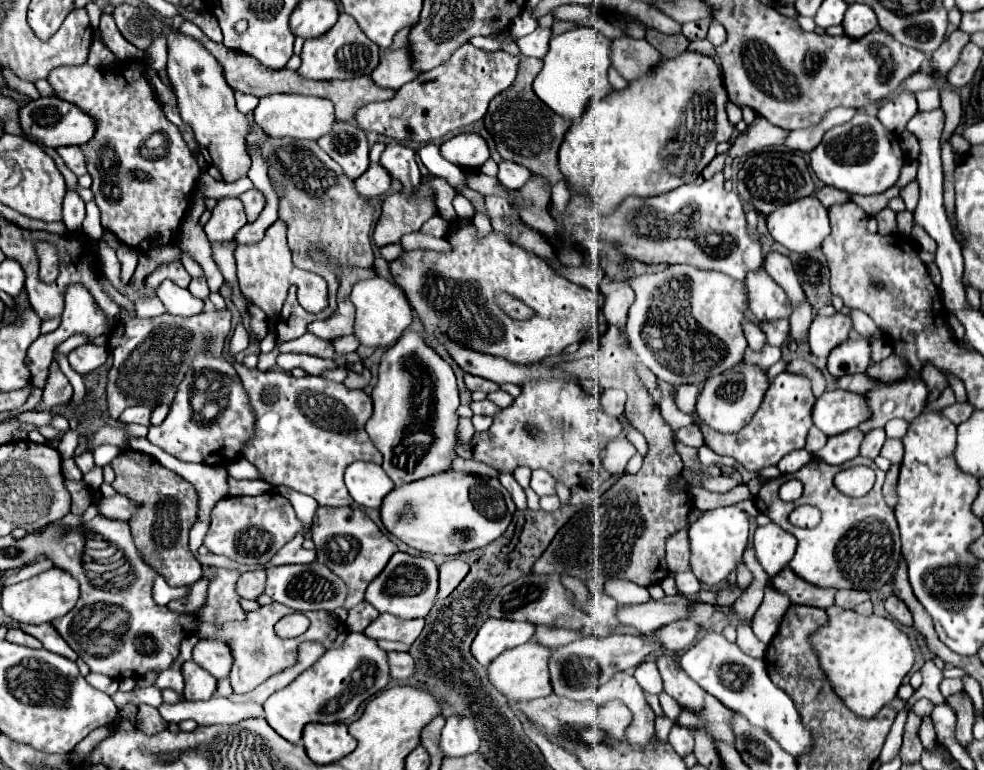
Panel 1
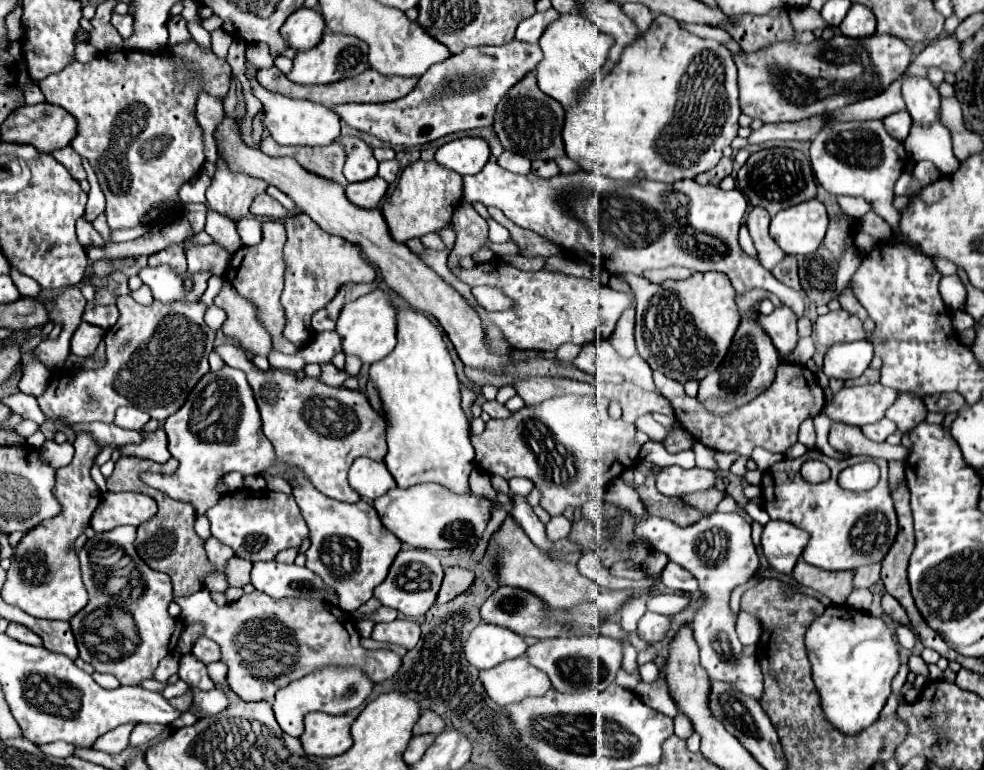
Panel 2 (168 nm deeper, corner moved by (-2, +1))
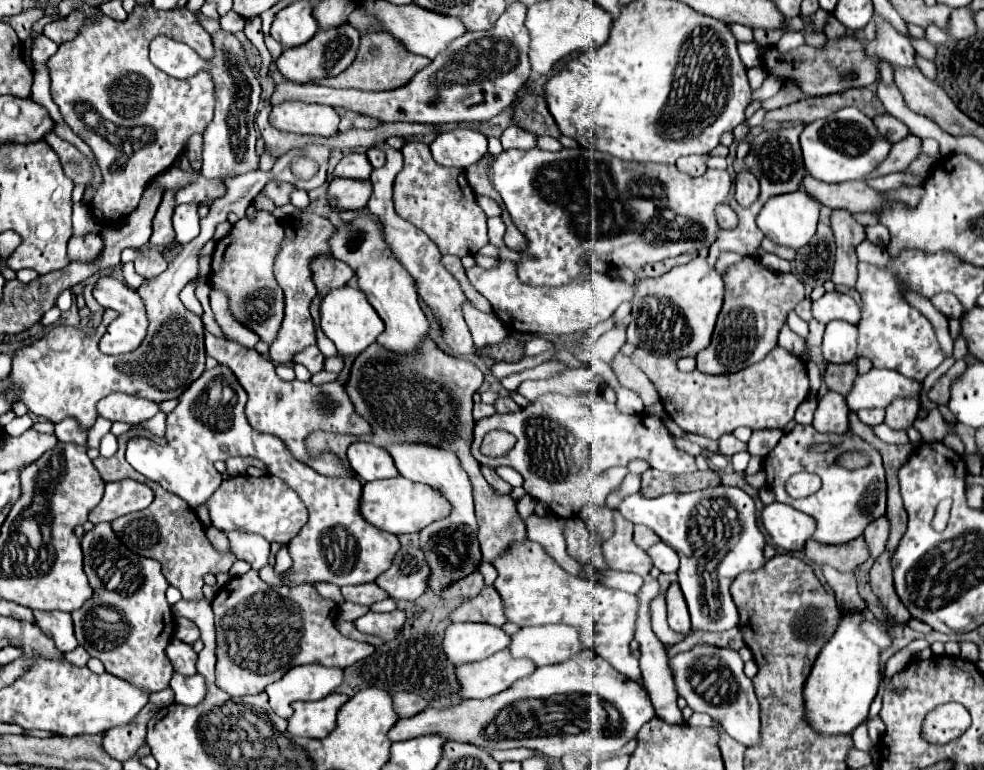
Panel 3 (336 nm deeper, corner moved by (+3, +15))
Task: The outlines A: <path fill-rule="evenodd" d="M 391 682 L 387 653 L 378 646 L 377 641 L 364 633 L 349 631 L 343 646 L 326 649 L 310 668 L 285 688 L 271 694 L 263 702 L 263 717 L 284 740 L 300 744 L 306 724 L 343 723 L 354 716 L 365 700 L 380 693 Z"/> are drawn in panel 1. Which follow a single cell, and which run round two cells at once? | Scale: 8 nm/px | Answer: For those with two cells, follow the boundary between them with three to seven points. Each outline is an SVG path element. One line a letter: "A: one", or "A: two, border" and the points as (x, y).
A: one

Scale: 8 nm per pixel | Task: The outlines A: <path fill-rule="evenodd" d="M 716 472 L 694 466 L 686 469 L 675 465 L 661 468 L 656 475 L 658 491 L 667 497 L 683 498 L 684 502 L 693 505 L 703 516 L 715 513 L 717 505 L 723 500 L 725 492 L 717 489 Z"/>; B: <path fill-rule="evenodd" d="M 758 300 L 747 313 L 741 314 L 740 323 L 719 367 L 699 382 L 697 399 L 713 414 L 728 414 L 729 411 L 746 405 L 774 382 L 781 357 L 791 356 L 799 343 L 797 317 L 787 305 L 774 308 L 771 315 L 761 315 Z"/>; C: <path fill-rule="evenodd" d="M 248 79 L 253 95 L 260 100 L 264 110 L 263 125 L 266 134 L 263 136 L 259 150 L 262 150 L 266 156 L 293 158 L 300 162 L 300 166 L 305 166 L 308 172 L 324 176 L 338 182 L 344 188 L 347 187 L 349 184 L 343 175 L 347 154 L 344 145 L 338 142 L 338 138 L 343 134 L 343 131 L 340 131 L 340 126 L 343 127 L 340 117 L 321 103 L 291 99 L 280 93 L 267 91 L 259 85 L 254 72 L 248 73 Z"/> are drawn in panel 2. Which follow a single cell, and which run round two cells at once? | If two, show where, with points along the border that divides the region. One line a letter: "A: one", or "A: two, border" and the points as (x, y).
A: two, border (714, 486), (694, 491), (682, 497)
B: two, border (761, 315), (758, 320), (759, 323), (781, 356)
C: two, border (265, 134), (270, 135), (283, 145), (325, 145), (337, 140)

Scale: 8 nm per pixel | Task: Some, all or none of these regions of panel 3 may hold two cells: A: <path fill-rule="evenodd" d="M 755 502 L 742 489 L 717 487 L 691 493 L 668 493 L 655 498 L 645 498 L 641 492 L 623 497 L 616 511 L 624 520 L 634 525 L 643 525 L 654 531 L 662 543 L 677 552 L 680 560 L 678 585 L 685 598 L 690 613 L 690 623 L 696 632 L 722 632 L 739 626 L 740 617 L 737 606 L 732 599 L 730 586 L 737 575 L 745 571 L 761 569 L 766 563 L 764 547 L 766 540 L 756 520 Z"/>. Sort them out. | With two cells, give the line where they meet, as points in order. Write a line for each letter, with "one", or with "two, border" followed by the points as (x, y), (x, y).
A: one

